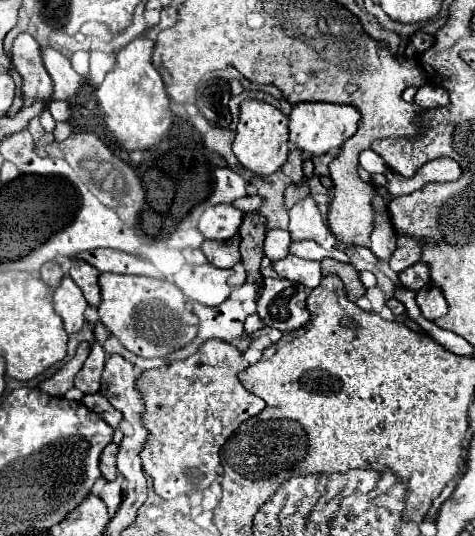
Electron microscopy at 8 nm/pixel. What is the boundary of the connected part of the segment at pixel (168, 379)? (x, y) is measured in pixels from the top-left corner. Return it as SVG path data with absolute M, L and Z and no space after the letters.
M207 339L195 355L187 359L177 359L169 363L165 369L149 369L137 381L145 397L145 415L143 421L149 429L149 439L143 447L143 469L153 479L153 491L161 499L173 499L177 495L189 495L193 491L207 489L221 467L219 449L227 441L227 437L249 417L255 417L265 409L265 401L253 393L249 393L237 379L237 375L249 363L243 359L241 351L227 341Z

